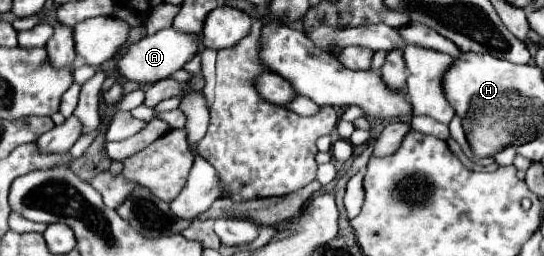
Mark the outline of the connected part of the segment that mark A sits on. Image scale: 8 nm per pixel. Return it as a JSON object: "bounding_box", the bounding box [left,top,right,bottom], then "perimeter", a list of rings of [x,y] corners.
{"bounding_box":[119,27,199,85],"perimeter":[[[169,27],[169,29],[163,29],[163,31],[155,33],[155,35],[143,37],[139,43],[129,45],[127,53],[119,61],[119,71],[121,71],[123,77],[127,77],[131,81],[137,81],[141,85],[155,83],[155,81],[161,81],[161,79],[169,77],[171,73],[179,71],[197,53],[199,53],[197,35],[189,35],[189,33],[183,33],[183,31],[177,31],[177,29]]]}

